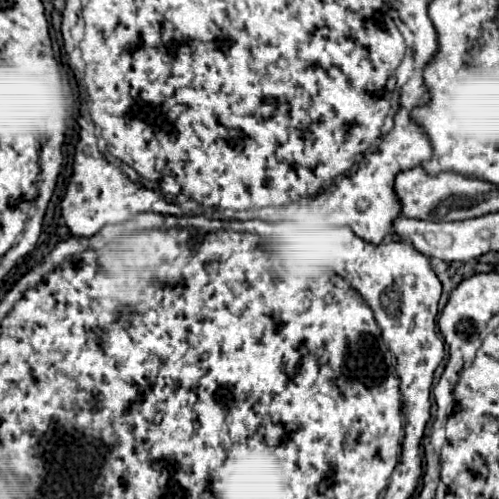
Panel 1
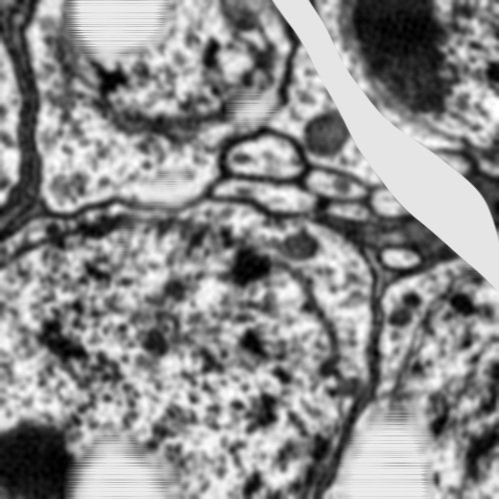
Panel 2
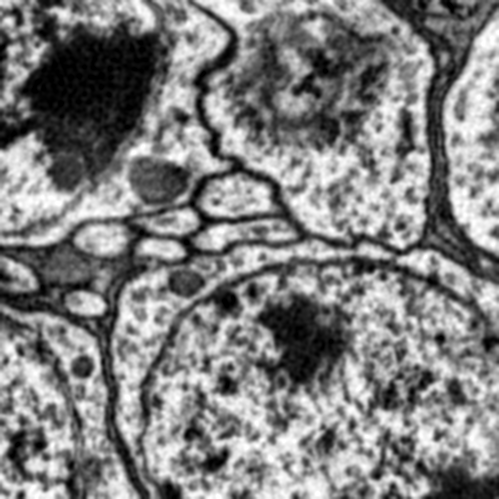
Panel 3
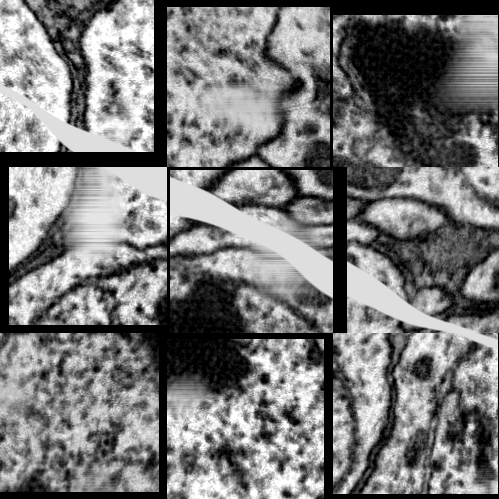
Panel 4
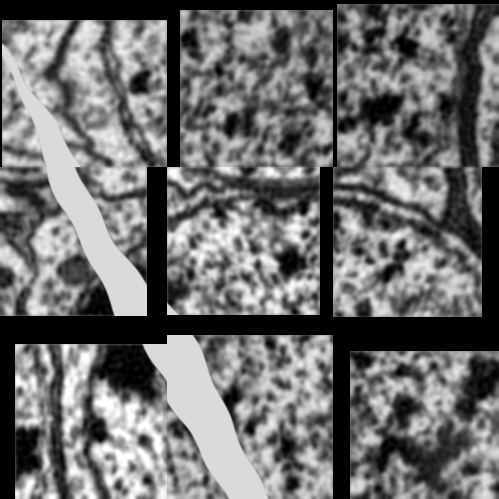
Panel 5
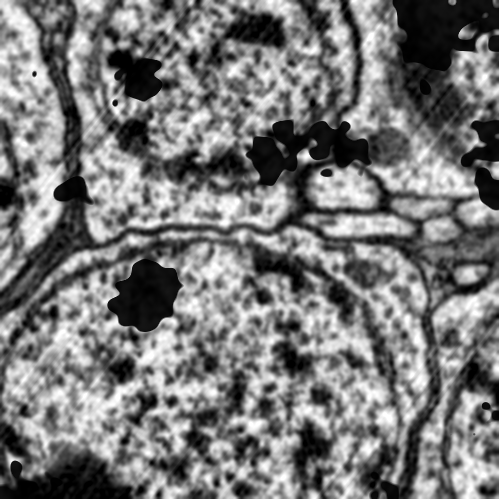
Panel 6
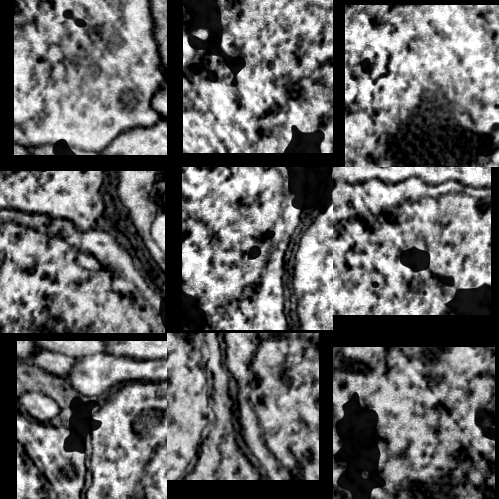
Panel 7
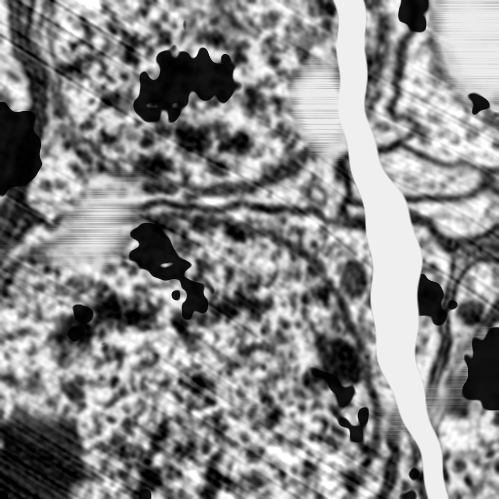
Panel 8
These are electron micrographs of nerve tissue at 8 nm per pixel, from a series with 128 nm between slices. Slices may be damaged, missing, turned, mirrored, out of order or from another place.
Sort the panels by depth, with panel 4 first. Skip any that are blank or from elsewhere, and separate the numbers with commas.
4, 3, 2, 6, 7, 8, 1, 5

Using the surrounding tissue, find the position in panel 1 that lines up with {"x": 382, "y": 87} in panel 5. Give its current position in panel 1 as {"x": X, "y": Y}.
{"x": 147, "y": 99}

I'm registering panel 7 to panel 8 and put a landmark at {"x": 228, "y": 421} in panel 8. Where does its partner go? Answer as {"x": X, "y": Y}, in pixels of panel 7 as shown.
{"x": 261, "y": 66}

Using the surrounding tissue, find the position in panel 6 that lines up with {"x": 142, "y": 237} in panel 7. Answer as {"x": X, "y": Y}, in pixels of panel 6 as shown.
{"x": 30, "y": 253}

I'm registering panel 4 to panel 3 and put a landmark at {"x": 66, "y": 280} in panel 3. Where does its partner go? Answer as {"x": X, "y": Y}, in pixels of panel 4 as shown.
{"x": 467, "y": 262}

